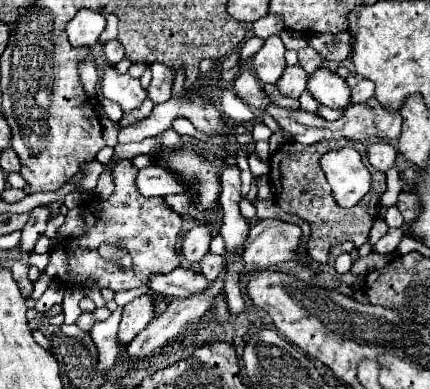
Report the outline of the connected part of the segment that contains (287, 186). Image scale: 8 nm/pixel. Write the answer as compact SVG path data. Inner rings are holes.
M287 142L283 144L275 154L271 154L269 158L269 180L275 188L275 198L277 204L289 212L289 214L297 214L303 220L307 220L311 224L311 236L309 236L309 256L315 262L327 264L329 262L329 248L337 242L345 242L351 240L355 244L355 248L361 248L367 240L367 234L373 226L375 214L377 214L377 204L381 194L385 192L385 178L381 174L377 174L377 178L373 176L373 186L371 192L365 194L365 198L361 200L361 204L357 204L355 208L341 208L337 206L337 202L331 196L331 188L325 180L323 170L319 168L319 158L337 146L345 146L345 142L317 142L311 146L303 146L297 142ZM275 164L279 166L279 172L275 172Z

